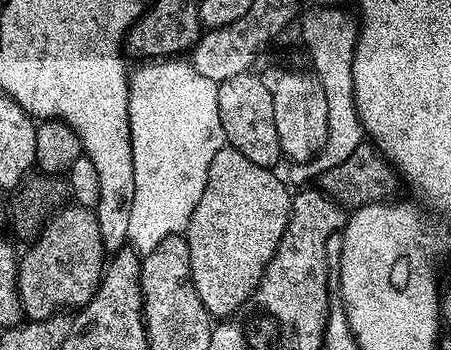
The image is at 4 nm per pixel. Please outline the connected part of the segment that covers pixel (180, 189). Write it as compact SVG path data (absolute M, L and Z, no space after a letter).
M168 57L158 61L147 61L130 72L129 75L129 129L131 130L131 144L133 145L133 213L129 217L129 233L127 238L130 246L140 253L157 249L161 241L170 235L183 235L189 221L193 217L193 209L197 209L197 201L201 201L201 193L205 193L205 181L209 173L209 165L213 165L213 157L221 146L221 117L217 113L217 84L209 77L201 77L197 69L190 62L179 57Z

